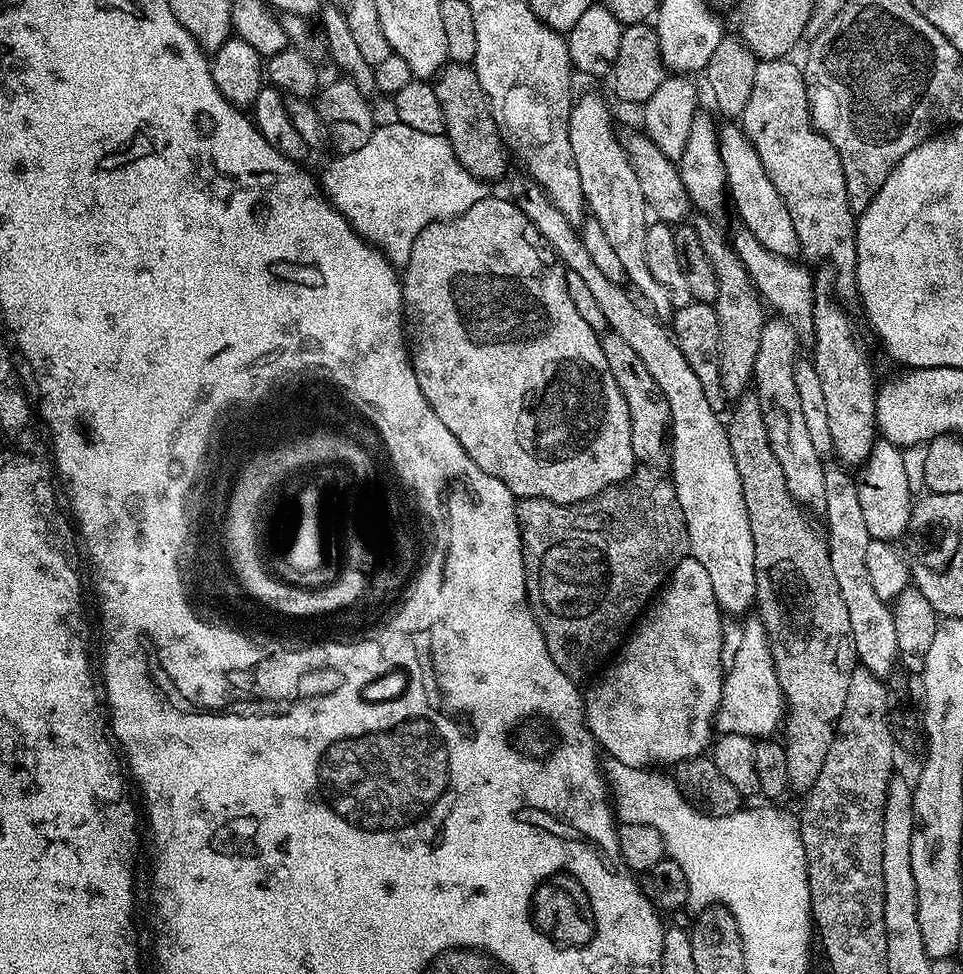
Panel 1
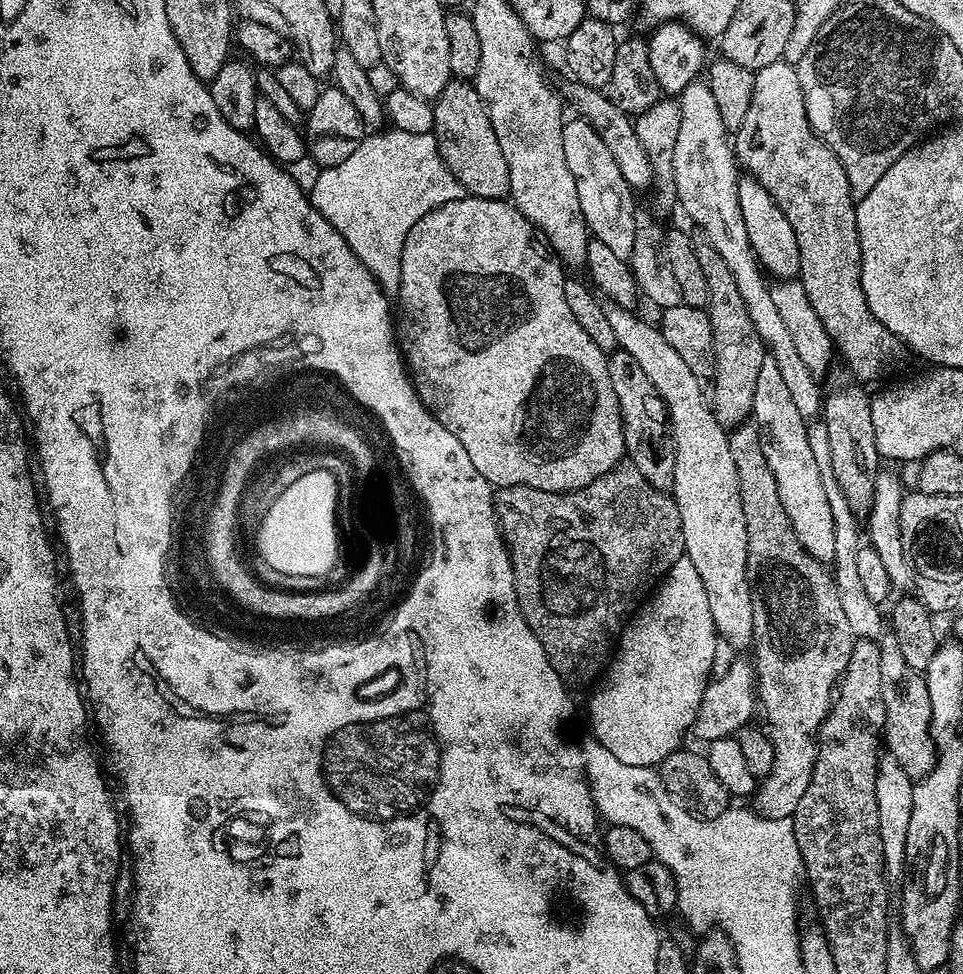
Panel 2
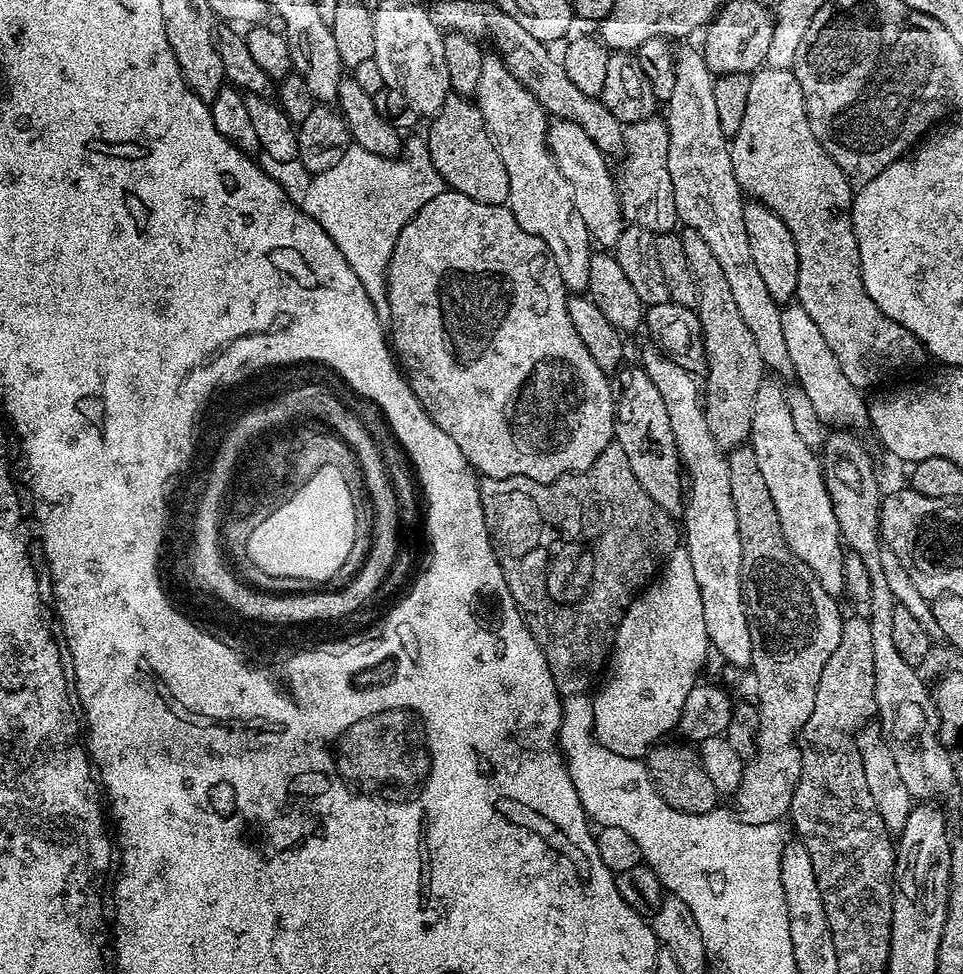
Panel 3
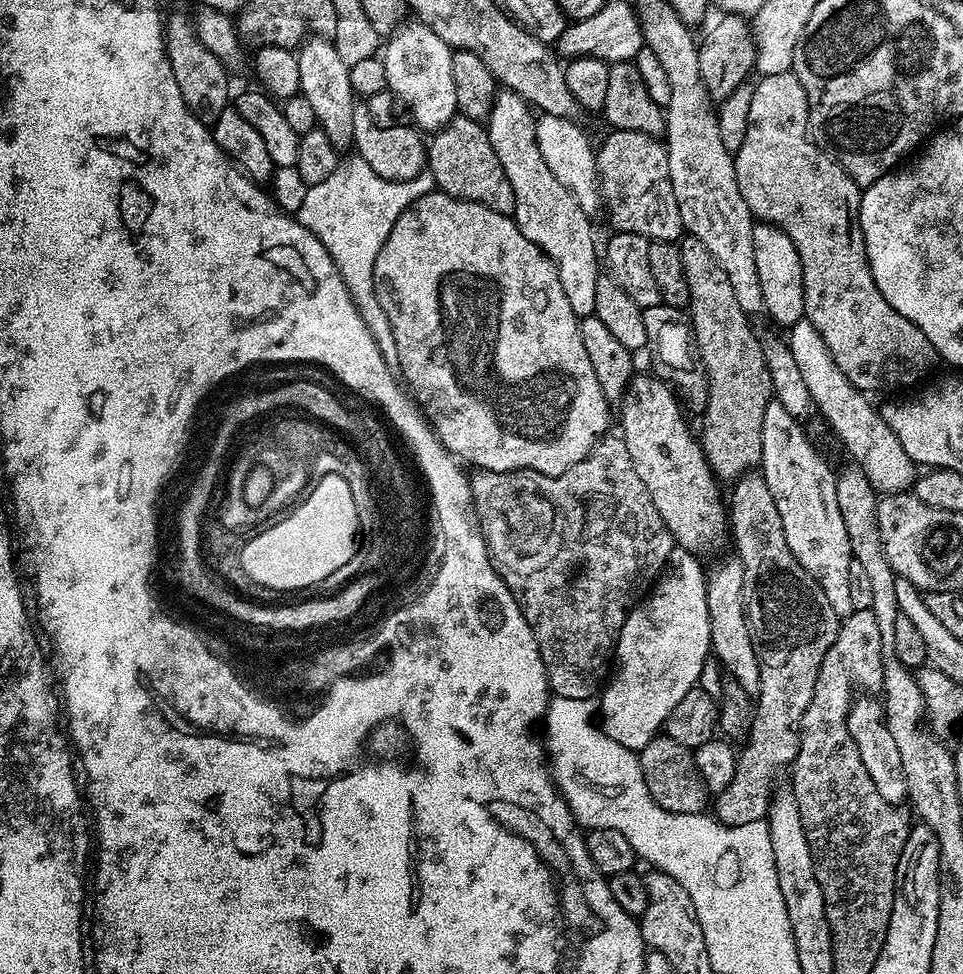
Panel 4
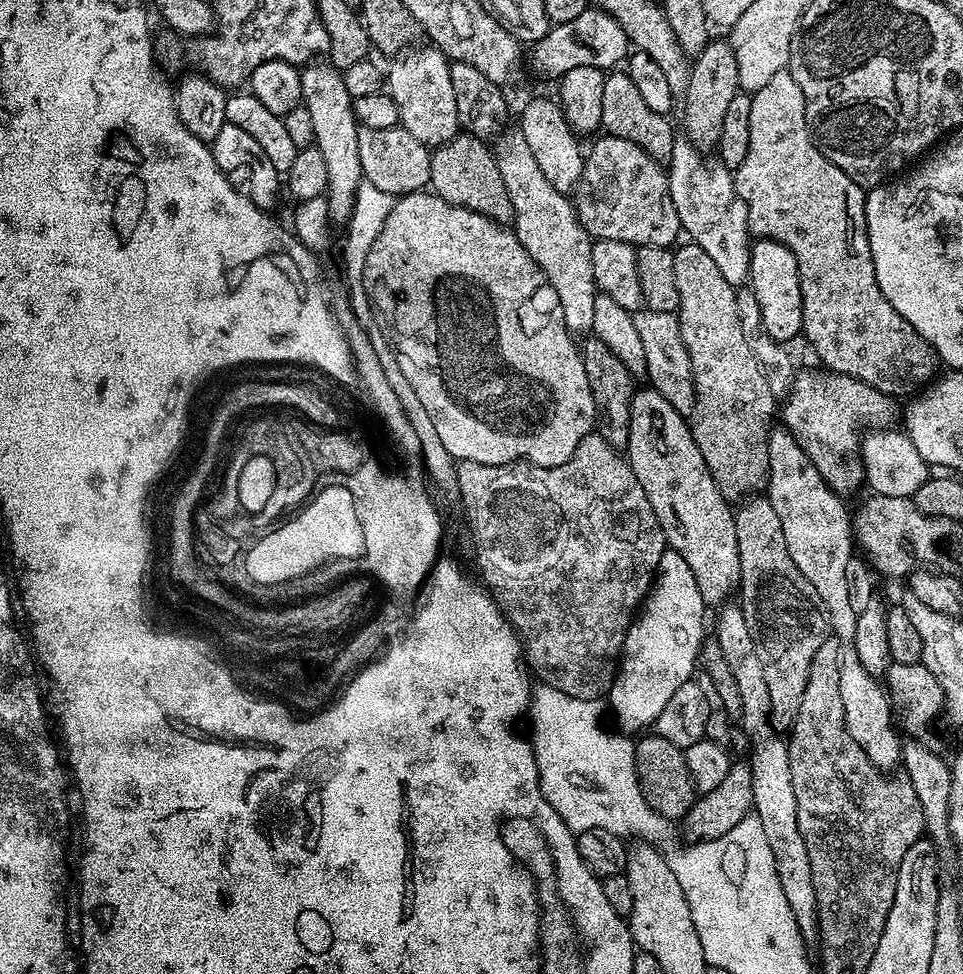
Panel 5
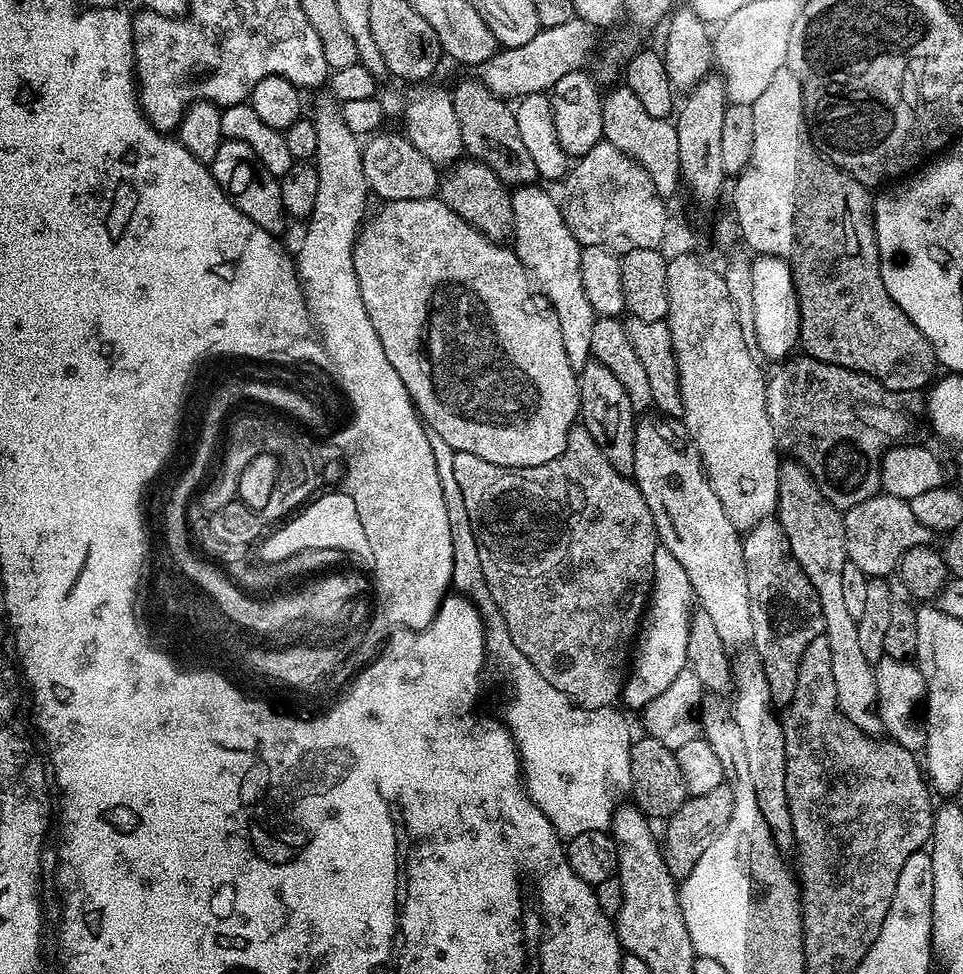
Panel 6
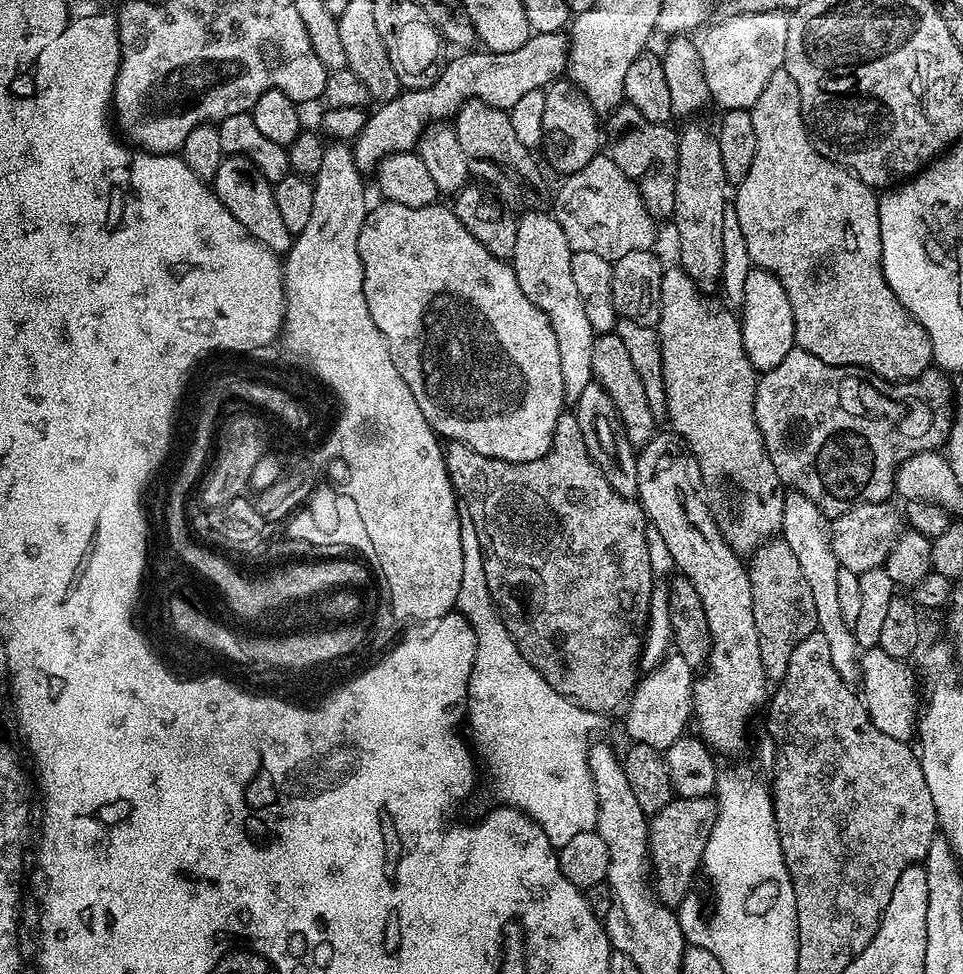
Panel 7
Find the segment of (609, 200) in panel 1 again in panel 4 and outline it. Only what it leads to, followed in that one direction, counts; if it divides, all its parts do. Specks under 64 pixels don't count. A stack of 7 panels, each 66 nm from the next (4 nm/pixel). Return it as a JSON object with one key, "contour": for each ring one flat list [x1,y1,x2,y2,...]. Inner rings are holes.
{"contour":[[540,114,536,116,536,141,538,151,542,154,542,162,550,166,550,174,570,190,570,194,582,206,582,210,589,214,601,211,602,197,596,174,596,153,594,144,588,141,588,136,579,128,576,120,558,118,554,114]]}

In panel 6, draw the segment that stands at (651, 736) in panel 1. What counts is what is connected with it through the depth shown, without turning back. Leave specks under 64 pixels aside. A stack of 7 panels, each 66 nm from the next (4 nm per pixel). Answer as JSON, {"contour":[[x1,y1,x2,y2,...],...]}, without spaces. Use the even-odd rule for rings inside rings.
{"contour":[[662,546,654,550,654,578,652,590,648,597,648,607,642,617,642,623,638,629,638,639,634,644,634,659,626,672,623,703,628,703,636,710,642,710,682,670,688,667,688,647,690,646,690,622,694,611,694,597,690,578,686,578,686,569,682,562,670,554]]}

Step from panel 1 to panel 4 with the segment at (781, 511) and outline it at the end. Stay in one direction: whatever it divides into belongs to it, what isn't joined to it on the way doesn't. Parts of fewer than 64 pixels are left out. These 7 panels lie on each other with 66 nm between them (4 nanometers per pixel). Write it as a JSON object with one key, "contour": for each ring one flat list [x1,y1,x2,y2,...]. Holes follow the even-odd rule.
{"contour":[[753,470,745,472,739,480,731,485,732,501,727,501,726,514,730,519,730,538,736,542,734,548,735,555,739,556,742,562,742,578,744,579,744,613,748,619,750,626,750,634,754,642,754,650,758,654,758,670,760,671,760,691,755,693,754,703,756,705,756,713,754,714,754,722,752,723,752,733,749,734,746,746,741,747,736,757,736,773,734,779,731,780,730,786,726,786,726,790,715,793,714,816,719,823,725,826,742,826,746,822,754,822,755,820,764,820,768,815,768,808,772,804,772,794,774,791,774,783,776,772,787,773,795,762,796,755,800,749,800,723,806,714,807,707,810,706,811,698,814,697,814,684,817,681,819,666,826,657,826,652,834,645,837,636,840,635,841,617,834,614,834,606,830,606,830,602,826,599,826,594,822,594,822,586,818,586,818,582,814,582,814,578,810,578,810,574,806,574,806,570,802,570,802,566,798,562,798,558,794,558,794,554,790,554,790,546,786,546,786,534,782,534,782,517,778,514,778,506,774,506,774,497,770,495,770,486,766,486,763,475,759,471]]}

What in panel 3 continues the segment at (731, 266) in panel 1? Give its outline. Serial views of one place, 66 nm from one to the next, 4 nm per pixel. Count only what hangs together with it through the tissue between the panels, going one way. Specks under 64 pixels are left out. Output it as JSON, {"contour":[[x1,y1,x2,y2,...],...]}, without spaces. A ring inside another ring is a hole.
{"contour":[[684,228,679,237,682,246,686,246,686,258,698,282,700,295,698,311,704,335,704,353,708,359,708,388,706,384,706,395,703,397,706,422,721,449,731,450,741,447,752,435,754,402,758,390,766,383,766,369,762,354,758,354,758,345,754,343,754,337,734,302,722,265,718,258,714,258,714,250,706,246,702,234,693,228]]}

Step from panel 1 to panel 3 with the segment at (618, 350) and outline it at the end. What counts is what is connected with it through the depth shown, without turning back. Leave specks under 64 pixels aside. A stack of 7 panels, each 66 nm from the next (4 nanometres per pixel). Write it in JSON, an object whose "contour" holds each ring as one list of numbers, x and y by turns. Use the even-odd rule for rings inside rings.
{"contour":[[621,367,618,372,620,384,618,380,615,443,621,444,626,450,626,458,630,458,630,470,634,470,634,478,642,482,642,490,646,490,646,494,650,494,650,498,654,498,662,510,679,513,686,473,670,424,670,414,666,412,666,402,662,402,658,386,650,382,650,374,646,374,644,367,628,367]]}

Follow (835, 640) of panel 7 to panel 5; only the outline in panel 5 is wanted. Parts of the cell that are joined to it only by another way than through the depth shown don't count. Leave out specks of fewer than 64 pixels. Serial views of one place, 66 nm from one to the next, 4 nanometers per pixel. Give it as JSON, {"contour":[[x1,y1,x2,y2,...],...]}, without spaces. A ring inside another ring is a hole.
{"contour":[[783,426,773,427,768,434,768,483,766,499,778,510,782,534,786,534,786,550,794,558,794,566,806,574,808,581,826,602,831,635,840,643,838,689,842,696,845,728,858,742,866,758,878,770,889,770,901,763,902,736,894,727,894,709,885,685,867,672,852,643,856,638,857,612,850,606,846,587,846,562,854,558,854,520,845,501,818,474,818,466,806,458,802,446],[853,548,853,552,852,552],[892,724,893,728,892,729],[896,732,897,733,896,733]]}

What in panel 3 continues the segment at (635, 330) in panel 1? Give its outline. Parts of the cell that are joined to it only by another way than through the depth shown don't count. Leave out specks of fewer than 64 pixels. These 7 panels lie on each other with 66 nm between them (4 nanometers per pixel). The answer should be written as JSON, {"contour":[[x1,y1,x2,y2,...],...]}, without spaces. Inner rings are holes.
{"contour":[[663,351,648,352,642,360,642,367,646,370,646,374,650,374,650,382,654,382,654,386,658,386,658,394,662,394,662,402,666,402,666,412,670,414,670,424,674,430,676,445,680,451,680,459,682,467,686,473,686,505,682,510,684,516,684,524,682,520,682,540,686,545,690,554,690,562,694,565,694,576,698,578,698,586,702,590,702,615,706,617,706,634,708,635,708,643,713,653,720,652,720,656,728,664,733,664,736,668,744,668,744,670,752,667,752,643,750,642,750,622,748,621,748,605,744,602,744,579,742,578,742,538,738,530,738,514,734,514,734,494,730,490,730,470,728,469,728,457,717,444,714,434,710,434,710,426,706,422,706,414,704,413,704,401,702,399,702,388,696,385,696,380,691,376,693,373,689,371,685,365,679,364,678,361,672,359,671,356]]}

